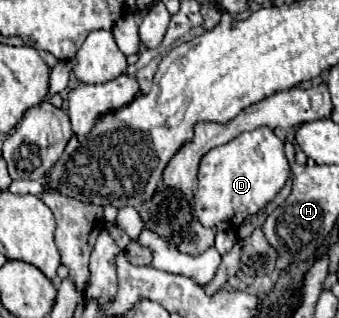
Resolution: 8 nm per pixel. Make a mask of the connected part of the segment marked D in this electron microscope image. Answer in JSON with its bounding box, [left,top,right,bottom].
[194,127,292,231]

